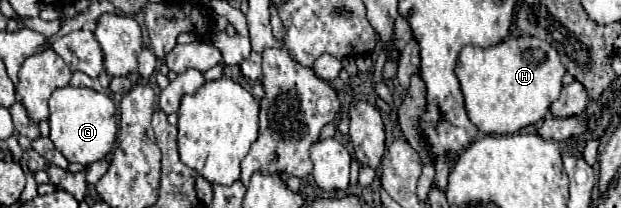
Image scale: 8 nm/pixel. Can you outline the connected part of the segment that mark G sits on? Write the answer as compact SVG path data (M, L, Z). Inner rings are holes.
M61 87L53 91L49 99L49 111L49 139L53 141L55 149L65 155L69 163L89 165L101 161L105 155L111 153L117 135L117 121L115 105L109 95L83 87Z

